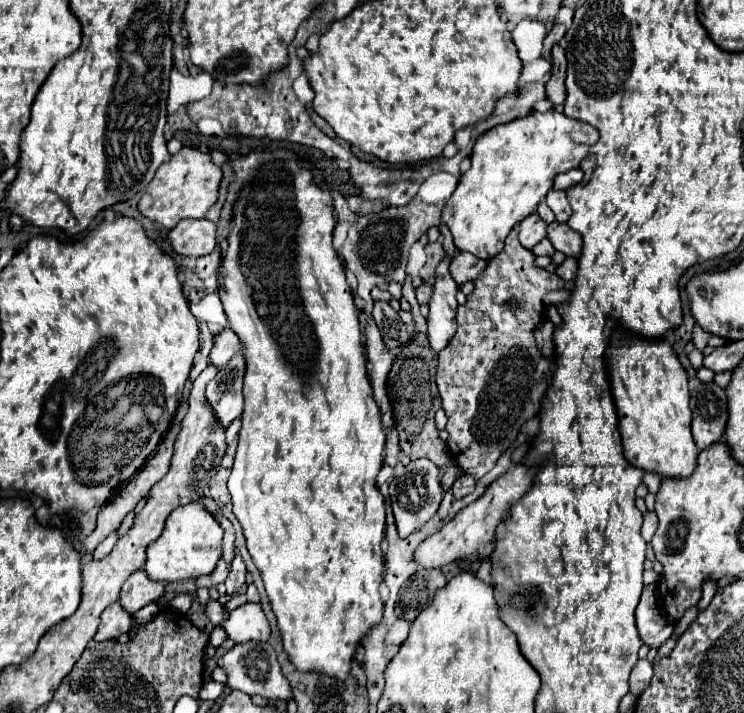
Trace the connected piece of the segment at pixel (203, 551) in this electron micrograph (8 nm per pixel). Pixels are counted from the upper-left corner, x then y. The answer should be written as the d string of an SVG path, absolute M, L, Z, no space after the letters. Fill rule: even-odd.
M201 502L175 508L165 520L163 534L147 546L145 572L157 582L177 582L209 574L221 558L223 530L219 522L209 514Z

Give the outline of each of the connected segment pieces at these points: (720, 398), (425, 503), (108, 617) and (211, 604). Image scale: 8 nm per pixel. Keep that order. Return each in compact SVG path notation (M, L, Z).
M699 382L691 392L691 432L699 450L719 442L727 426L727 396L715 382Z
M427 458L411 460L405 468L405 474L399 478L393 478L389 484L391 494L391 508L395 514L395 524L399 530L399 536L405 538L411 532L419 530L423 524L427 524L439 510L439 504L443 500L443 488L441 488L441 470Z
M115 602L103 610L101 626L95 634L95 640L113 640L119 634L127 632L129 626L131 626L131 616L123 610L123 606L119 602Z
M207 600L207 604L203 606L207 618L211 620L213 626L219 626L225 622L225 614L227 614L227 608L223 604L219 604L217 600Z

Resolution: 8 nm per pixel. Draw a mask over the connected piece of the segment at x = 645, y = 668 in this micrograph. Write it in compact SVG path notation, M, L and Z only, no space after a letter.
M647 658L639 660L635 664L635 668L633 668L633 672L631 672L631 680L629 680L631 692L639 696L649 686L651 678L653 678L653 666L651 666L651 662Z

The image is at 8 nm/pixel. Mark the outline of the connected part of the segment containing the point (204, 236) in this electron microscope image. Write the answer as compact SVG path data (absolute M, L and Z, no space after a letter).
M185 218L169 232L175 252L183 256L211 254L217 246L217 224L207 218Z

